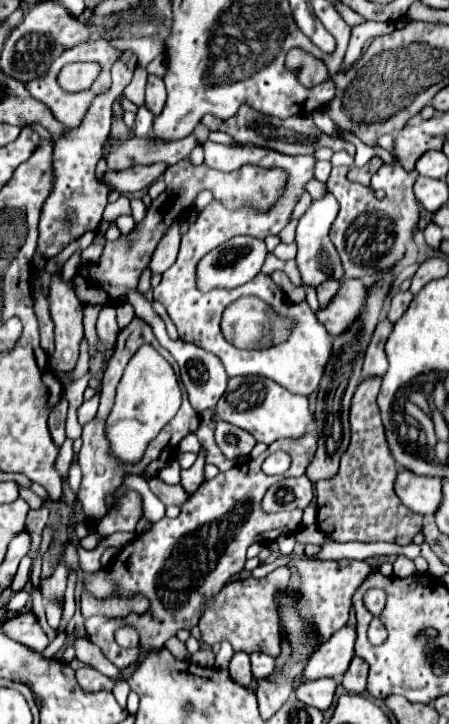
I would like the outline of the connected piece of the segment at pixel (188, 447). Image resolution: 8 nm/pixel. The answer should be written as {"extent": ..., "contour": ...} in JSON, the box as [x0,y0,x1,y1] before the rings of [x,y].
{"extent":[177,433,201,451],"contour":[[[195,433],[185,435],[185,437],[181,439],[179,447],[177,447],[177,451],[199,451],[199,449],[201,449],[201,445],[199,445],[199,441],[197,441]]]}

